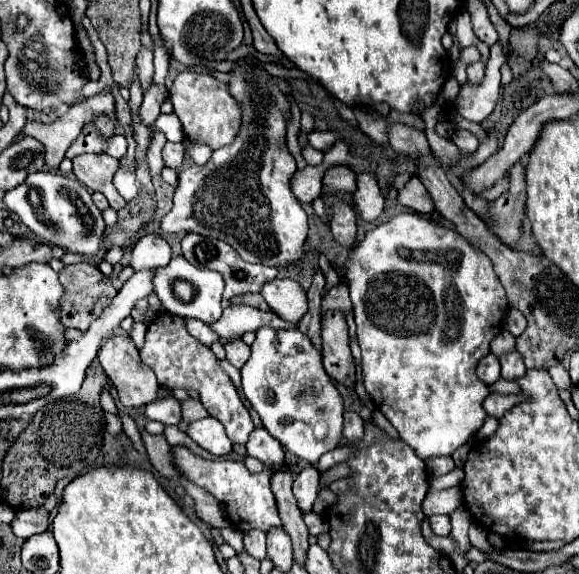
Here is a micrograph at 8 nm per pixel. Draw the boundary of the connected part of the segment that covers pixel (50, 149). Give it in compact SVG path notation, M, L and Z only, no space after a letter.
M97 95L83 105L73 105L69 113L61 115L53 123L27 123L21 133L35 137L45 145L45 161L51 169L57 169L59 163L65 157L65 151L71 147L71 143L79 137L83 125L87 123L87 117L93 117L93 113L113 113L115 111L115 101L113 95Z

